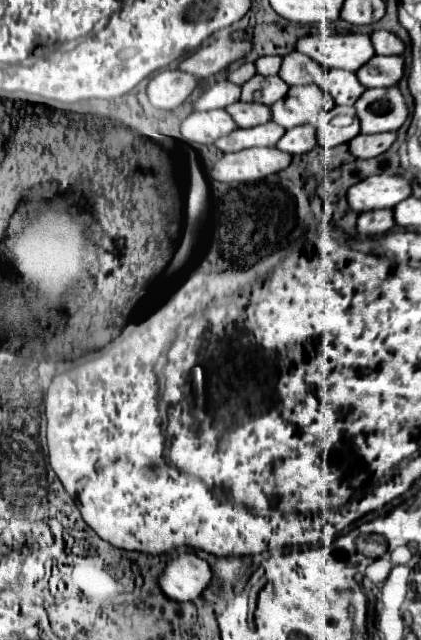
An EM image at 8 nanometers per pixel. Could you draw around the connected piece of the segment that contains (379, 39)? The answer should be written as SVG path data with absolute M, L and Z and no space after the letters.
M373 31L371 45L375 49L375 55L401 55L403 53L403 43L389 31Z

